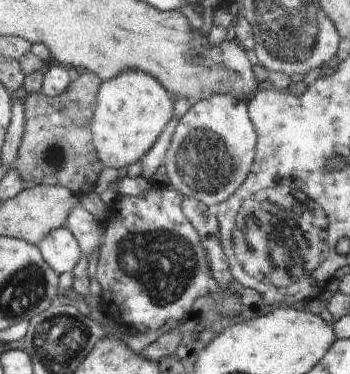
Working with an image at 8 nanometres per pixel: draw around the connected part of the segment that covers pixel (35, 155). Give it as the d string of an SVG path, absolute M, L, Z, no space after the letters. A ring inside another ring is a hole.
M86 71L54 98L42 92L24 97L24 136L18 149L16 169L26 189L36 185L64 186L80 198L94 191L99 174L105 168L97 157L90 128L100 84L102 81L96 74Z

